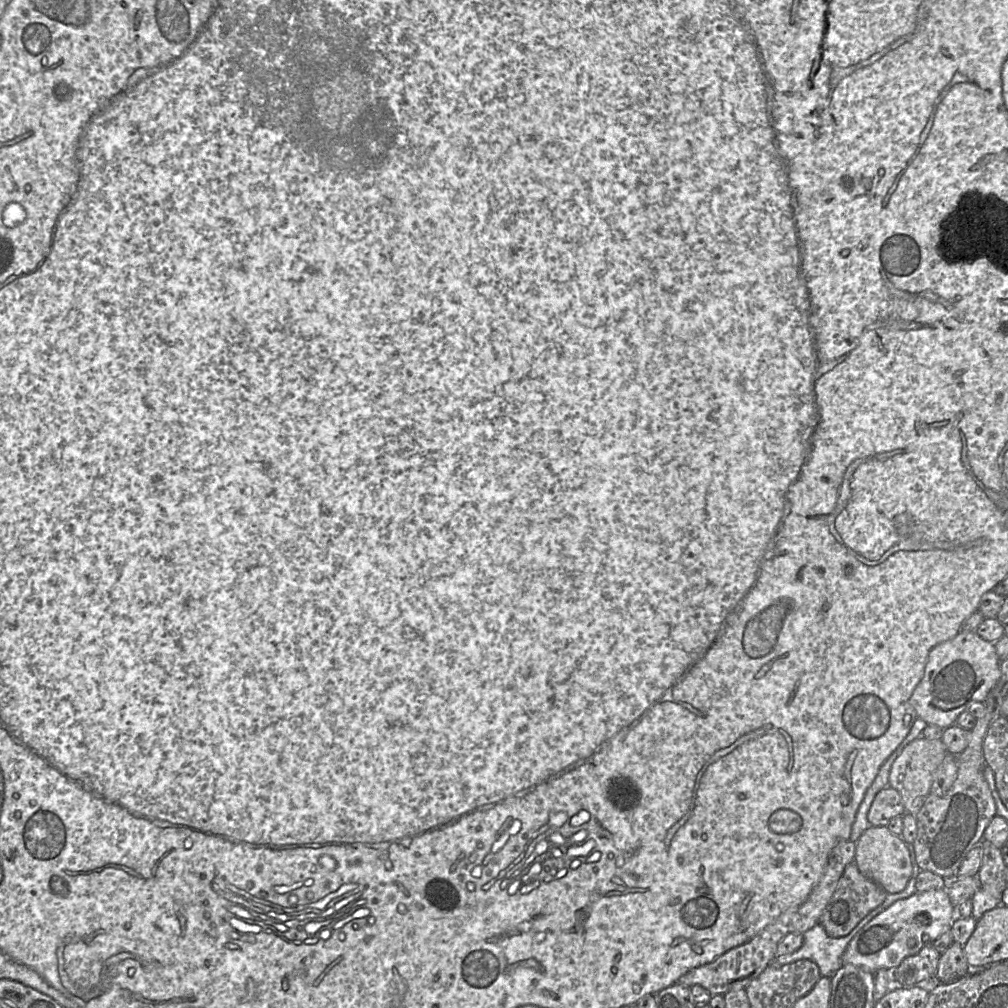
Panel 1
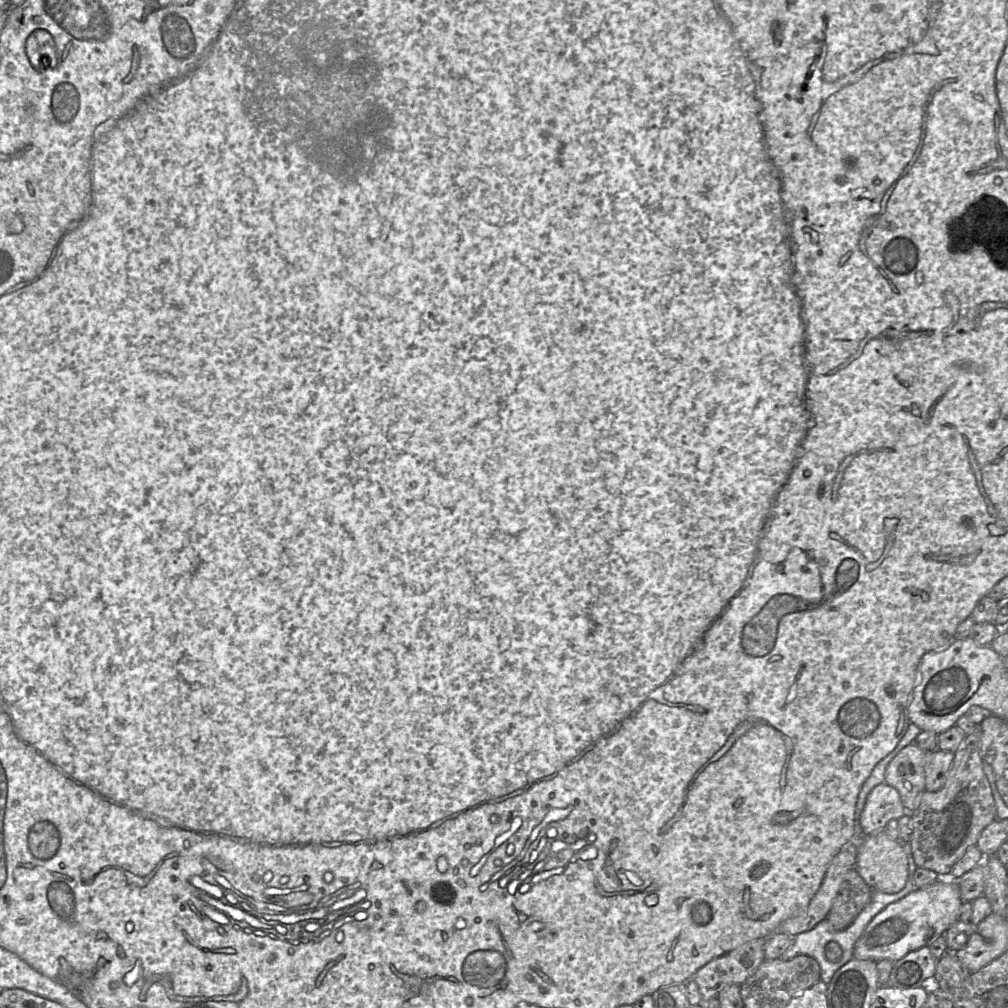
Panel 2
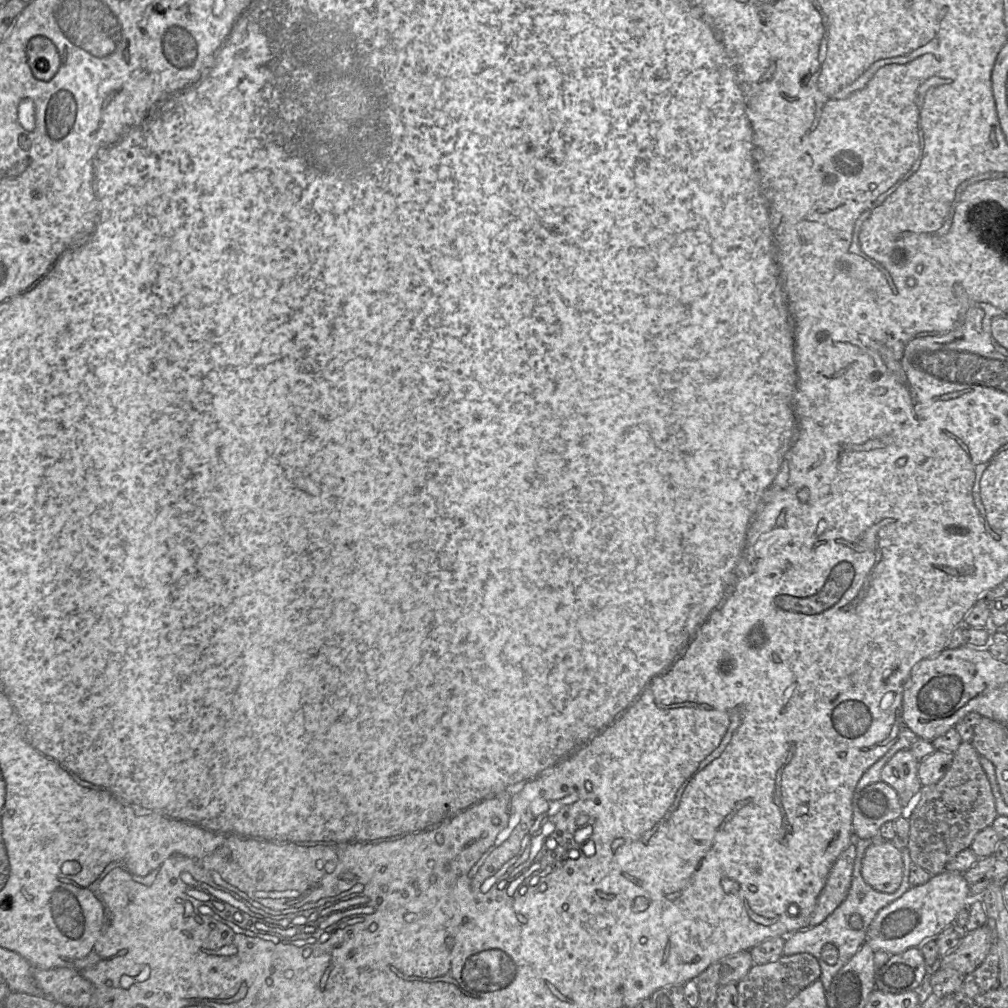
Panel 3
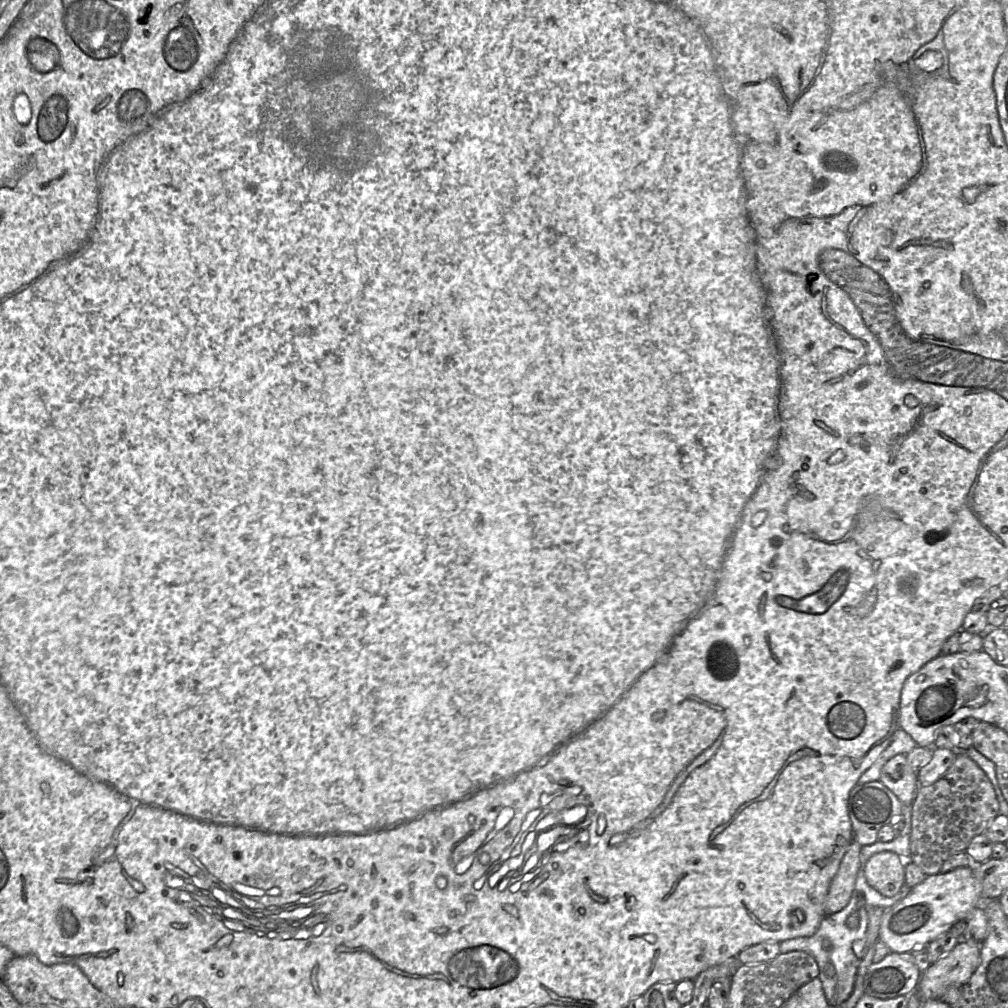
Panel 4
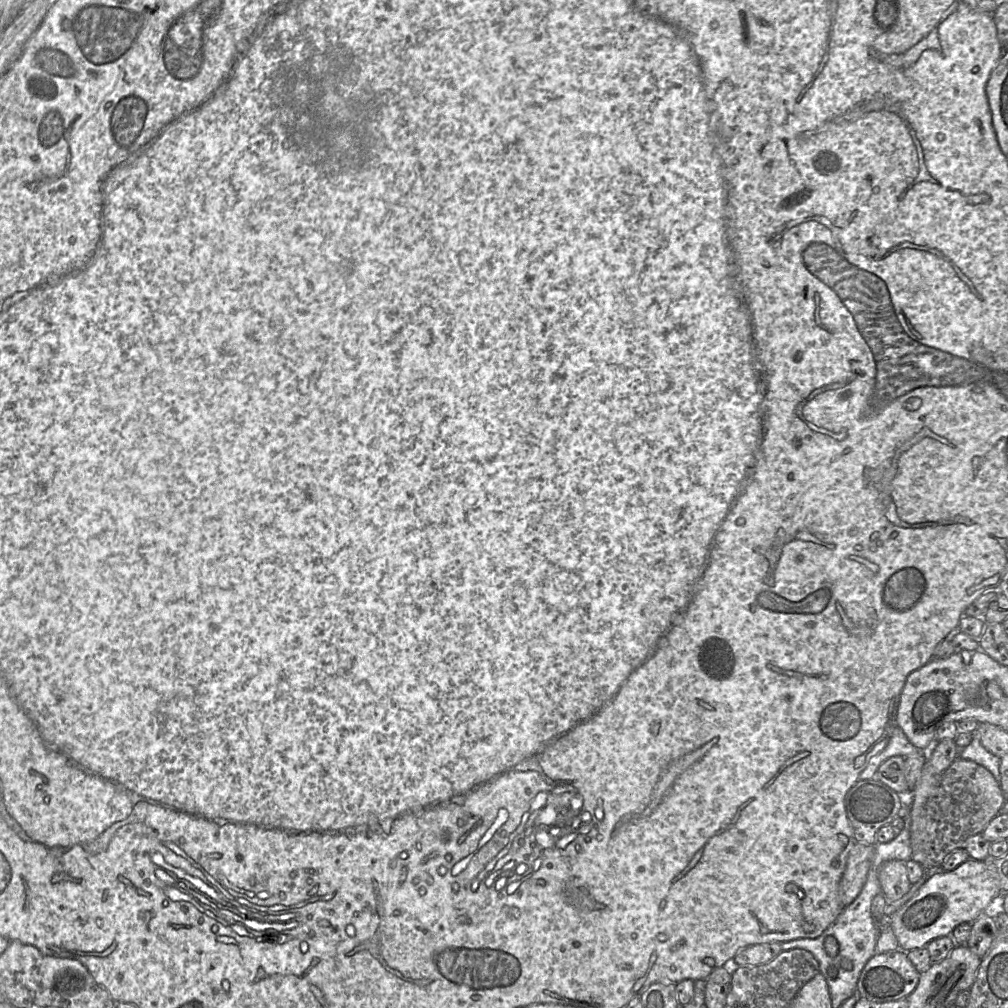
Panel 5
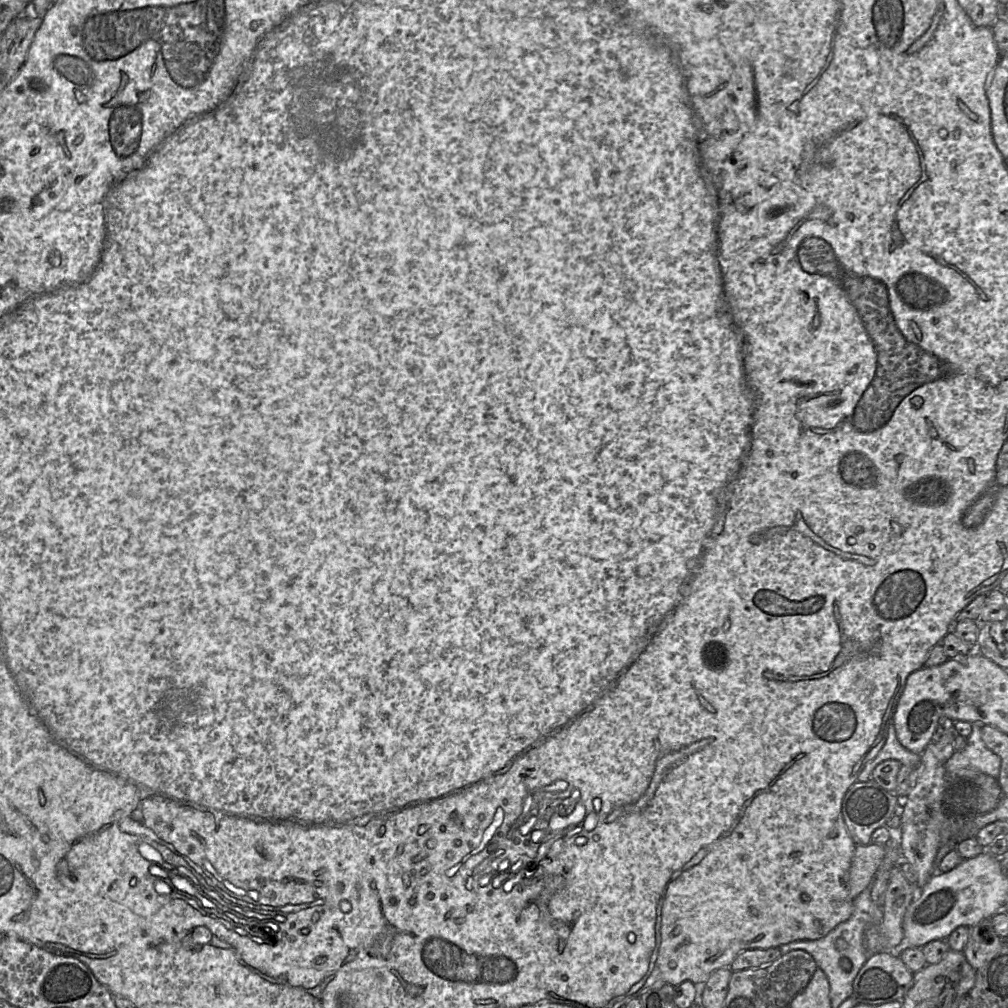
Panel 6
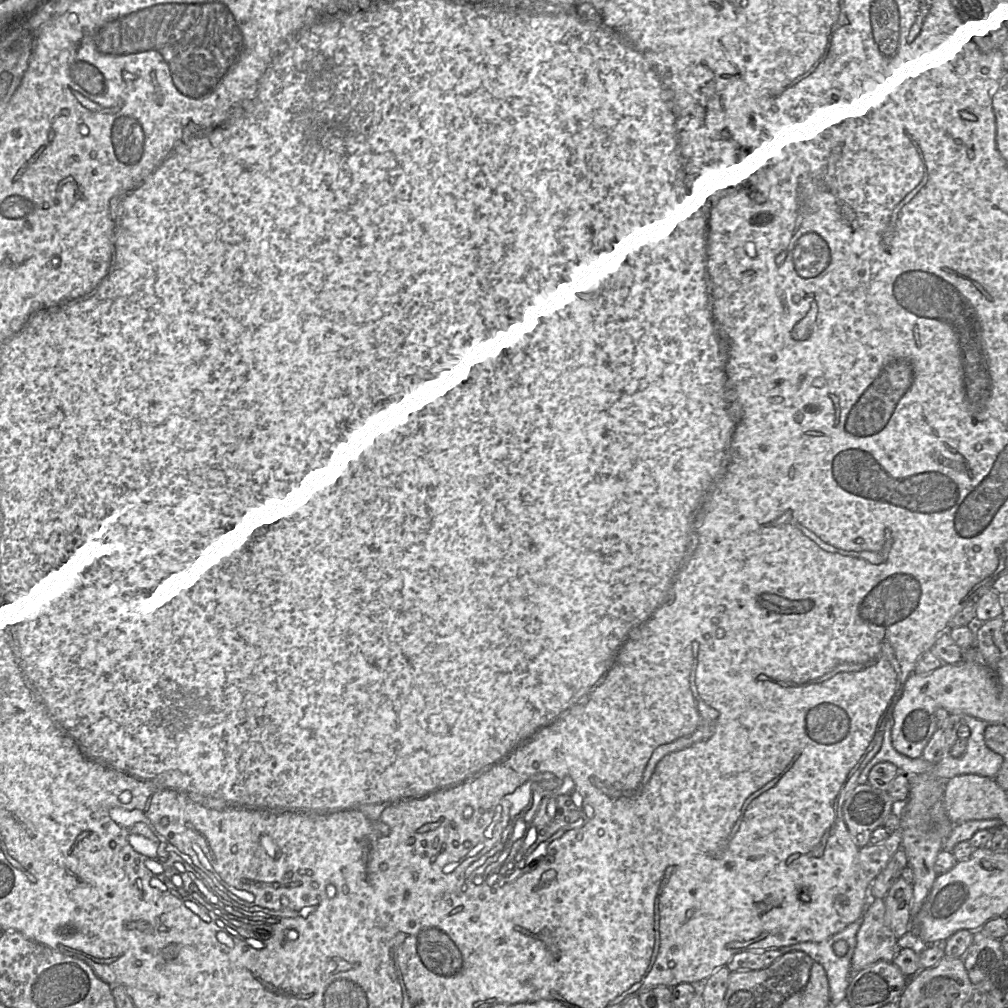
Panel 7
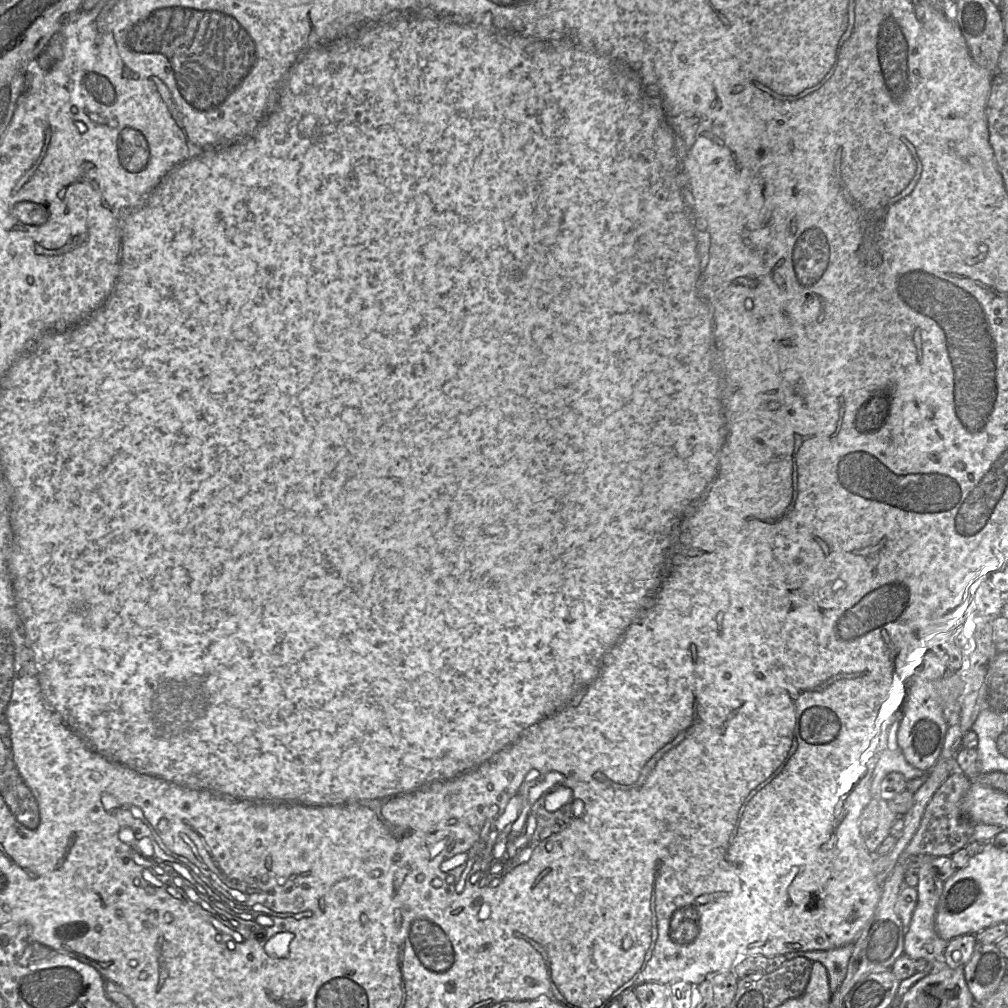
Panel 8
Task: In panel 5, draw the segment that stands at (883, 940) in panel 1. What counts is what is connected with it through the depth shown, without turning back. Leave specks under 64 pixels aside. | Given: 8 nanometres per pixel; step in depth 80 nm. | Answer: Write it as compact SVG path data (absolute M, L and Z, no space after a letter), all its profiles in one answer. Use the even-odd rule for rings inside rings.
M969 858L954 870L935 872L909 901L889 917L899 949L908 952L925 947L936 938L951 935L957 925L975 921L1002 894L986 861Z

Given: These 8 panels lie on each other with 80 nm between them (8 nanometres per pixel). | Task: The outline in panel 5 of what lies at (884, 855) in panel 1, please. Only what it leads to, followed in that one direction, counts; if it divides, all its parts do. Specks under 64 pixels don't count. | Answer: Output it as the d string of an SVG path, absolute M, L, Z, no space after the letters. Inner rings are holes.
M890 860L882 864L878 871L882 893L888 902L893 903L902 898L911 888L905 863Z

